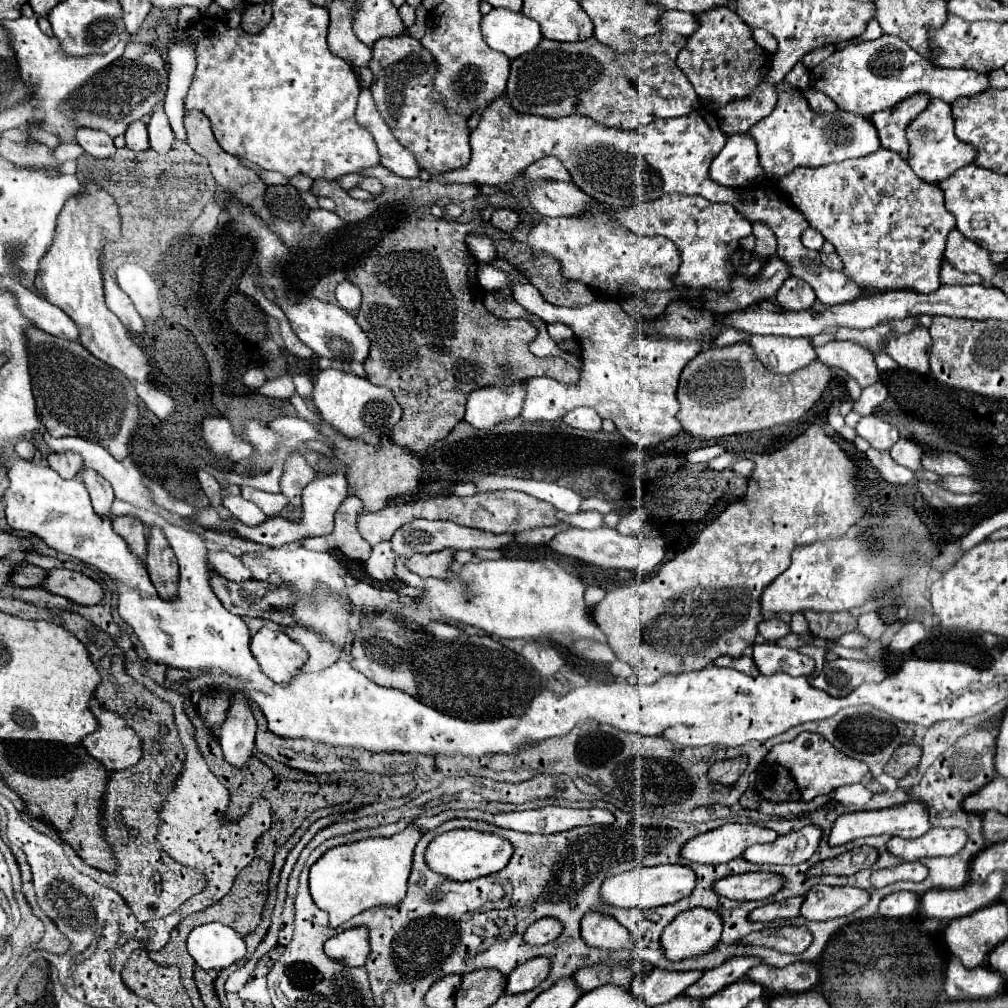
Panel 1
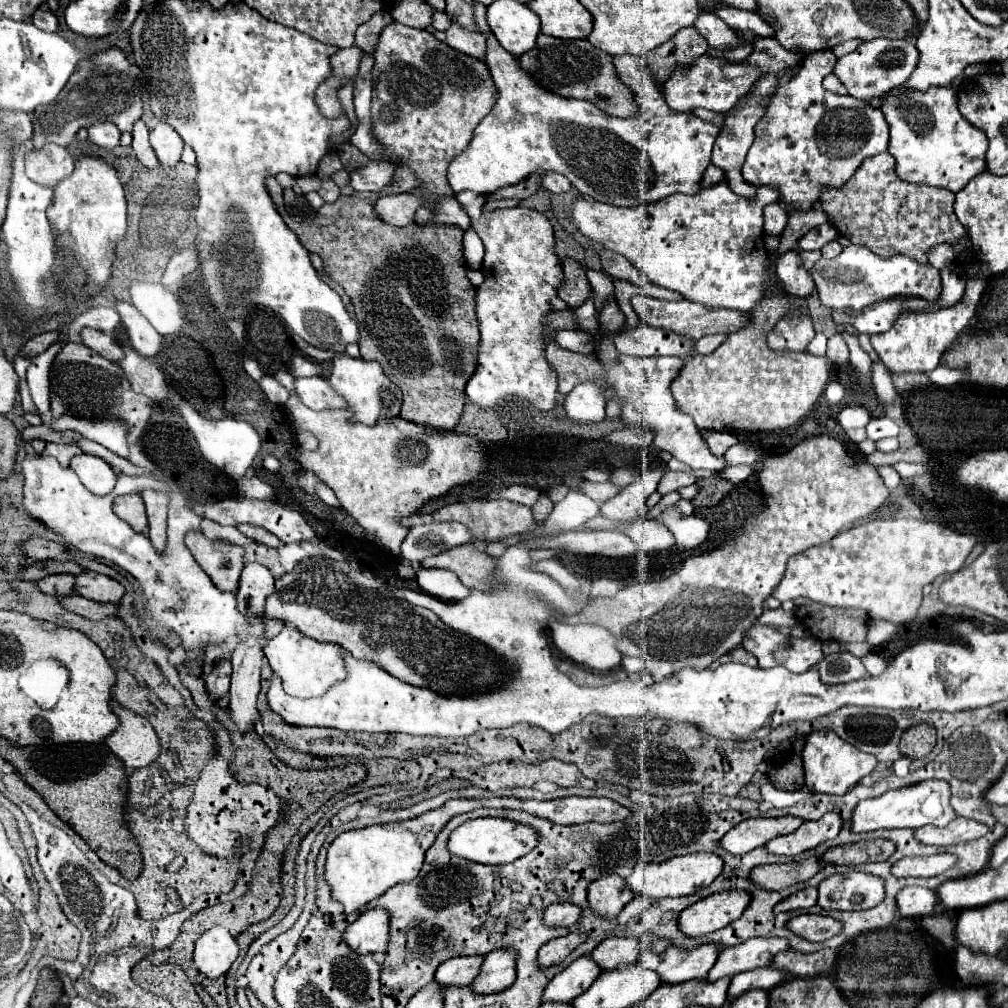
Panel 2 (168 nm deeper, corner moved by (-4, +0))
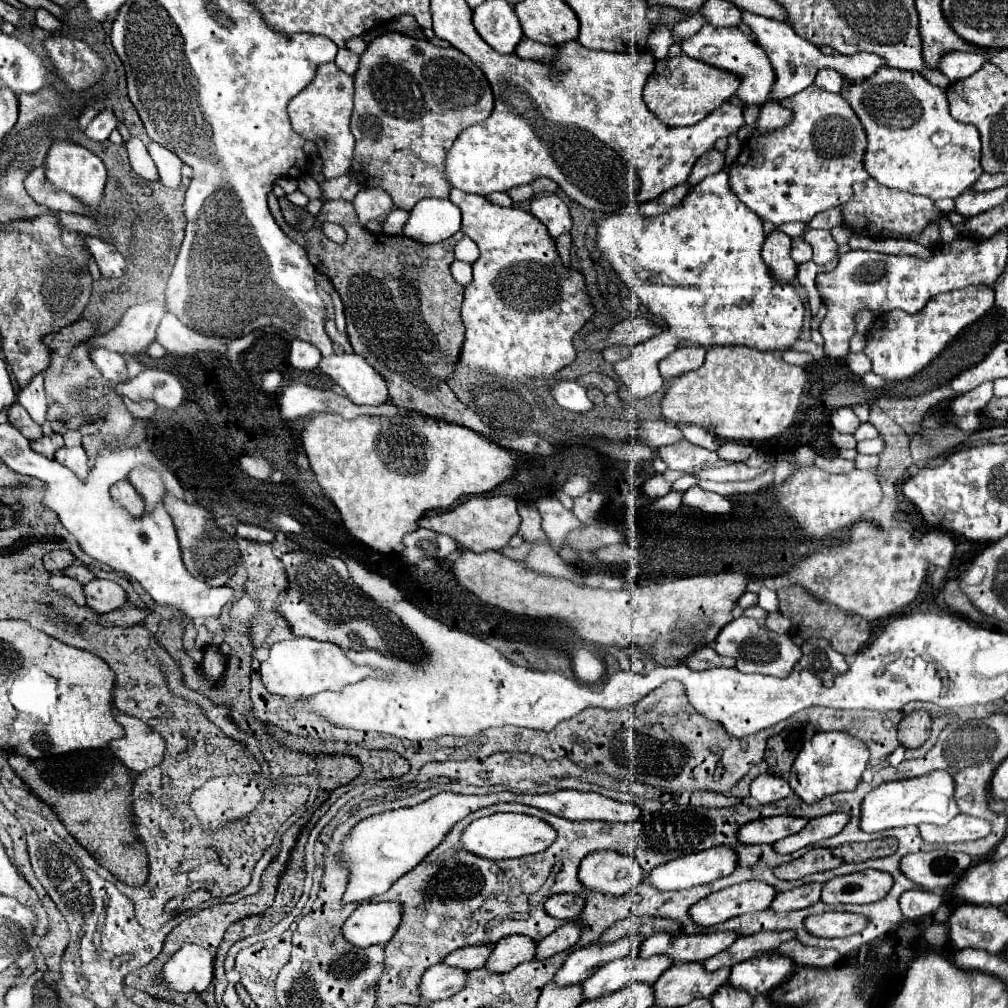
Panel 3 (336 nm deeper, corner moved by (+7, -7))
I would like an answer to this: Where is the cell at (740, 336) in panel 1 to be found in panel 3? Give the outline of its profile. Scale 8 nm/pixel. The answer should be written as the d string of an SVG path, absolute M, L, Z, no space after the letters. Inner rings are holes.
M679 347L659 363L659 371L667 381L671 381L677 375L701 367L703 359L705 359L703 347Z

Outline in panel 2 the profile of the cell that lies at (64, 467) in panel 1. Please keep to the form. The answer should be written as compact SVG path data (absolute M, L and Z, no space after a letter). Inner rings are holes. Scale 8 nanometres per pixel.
M48 442L42 454L44 456L54 456L62 466L68 466L70 458L80 454L80 448L78 448L76 442L70 442L70 444L52 444L52 442Z

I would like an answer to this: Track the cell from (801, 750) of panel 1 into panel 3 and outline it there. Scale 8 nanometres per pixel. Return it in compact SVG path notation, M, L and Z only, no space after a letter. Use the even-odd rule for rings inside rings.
M833 731L815 733L813 739L809 739L799 751L791 769L789 785L805 803L817 803L829 795L841 791L853 791L861 781L861 773L865 771L867 761L869 761L869 751L859 739Z

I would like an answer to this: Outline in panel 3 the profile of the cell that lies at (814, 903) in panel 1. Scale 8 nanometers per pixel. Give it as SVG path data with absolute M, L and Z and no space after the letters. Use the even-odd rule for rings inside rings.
M867 869L823 883L821 901L827 905L865 905L883 899L891 887L893 879L889 873Z

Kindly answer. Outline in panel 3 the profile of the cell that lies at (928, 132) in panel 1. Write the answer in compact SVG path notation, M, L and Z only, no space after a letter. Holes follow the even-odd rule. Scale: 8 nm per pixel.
M883 67L861 85L845 85L841 95L849 101L849 105L853 107L853 111L857 113L857 117L861 119L867 131L869 145L865 151L865 169L881 185L933 199L945 199L945 197L955 199L965 189L969 189L983 173L979 165L981 157L979 131L973 125L955 121L949 113L945 91L933 87L921 73Z

